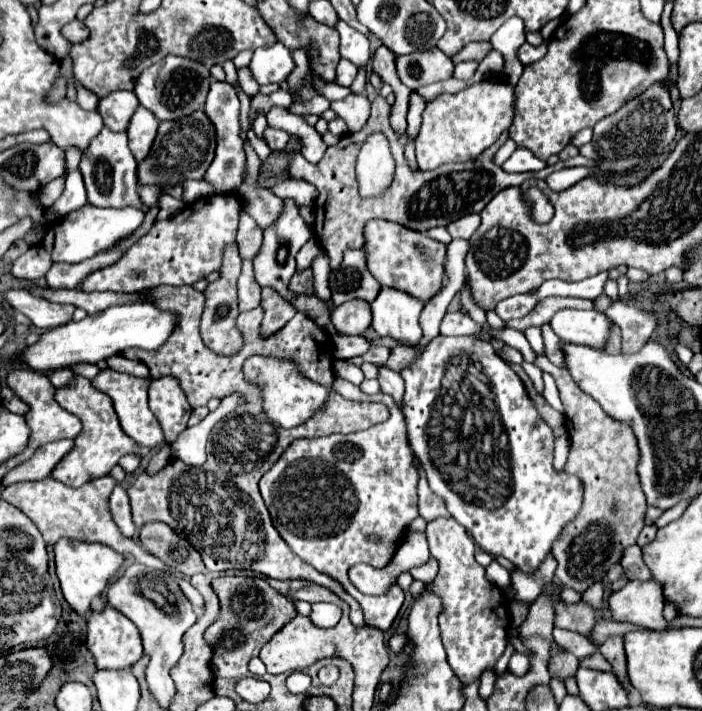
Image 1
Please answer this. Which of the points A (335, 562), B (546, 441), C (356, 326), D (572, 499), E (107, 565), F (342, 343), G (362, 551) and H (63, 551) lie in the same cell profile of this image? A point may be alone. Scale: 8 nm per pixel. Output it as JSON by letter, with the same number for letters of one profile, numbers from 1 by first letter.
{"A":1,"B":2,"C":3,"D":2,"E":4,"F":5,"G":1,"H":4}

